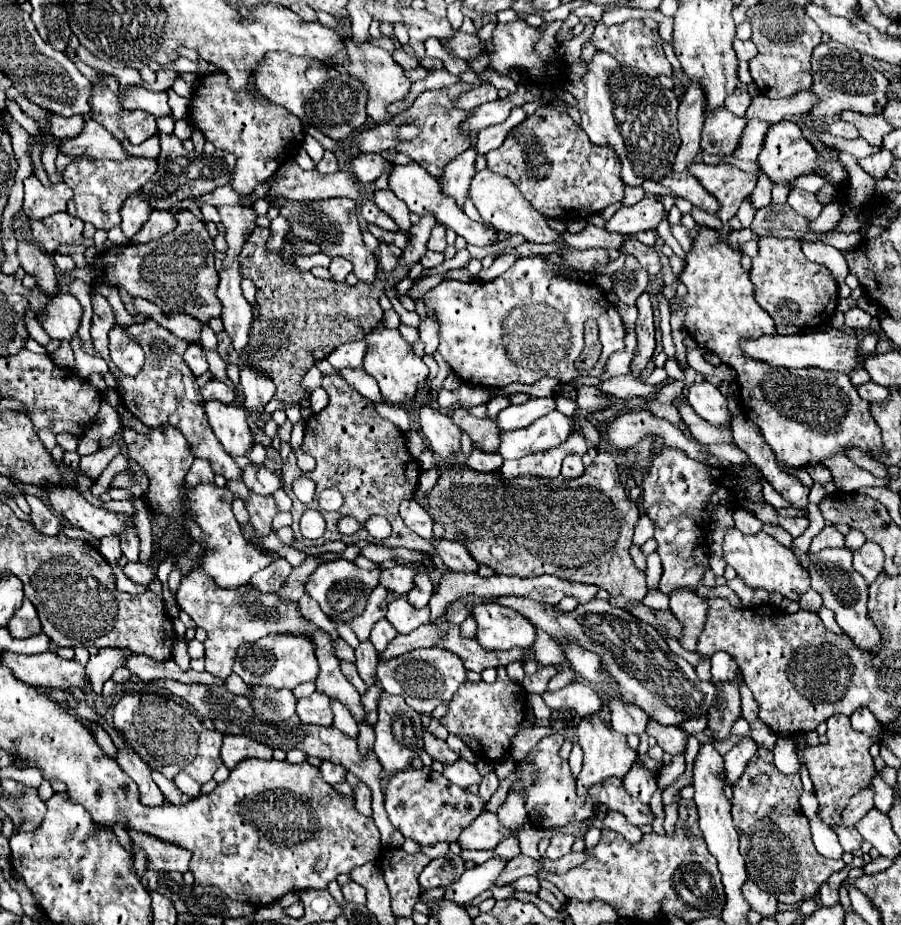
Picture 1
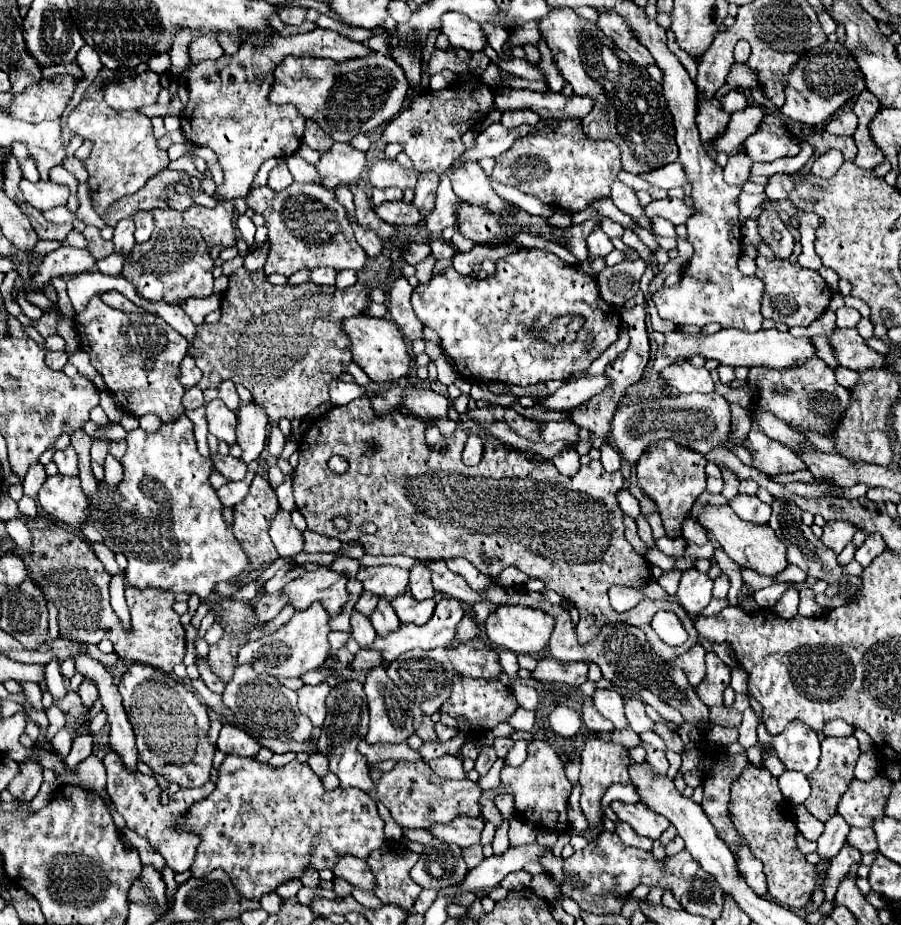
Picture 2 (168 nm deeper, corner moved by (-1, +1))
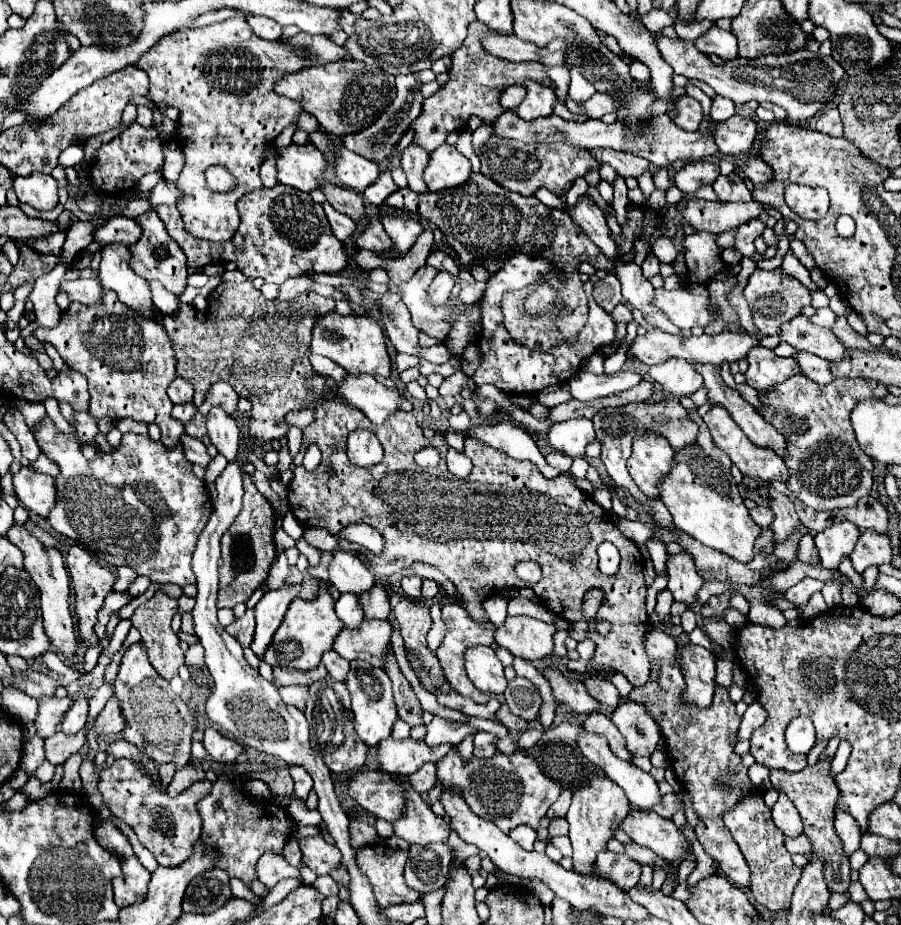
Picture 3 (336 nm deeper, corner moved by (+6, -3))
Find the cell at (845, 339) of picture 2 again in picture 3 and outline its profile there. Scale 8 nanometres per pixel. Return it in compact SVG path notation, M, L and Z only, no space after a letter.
M799 315L791 323L781 327L779 337L799 351L813 353L827 361L837 361L841 359L841 355L845 355L845 345L833 335L833 331L813 325L813 321L805 315Z

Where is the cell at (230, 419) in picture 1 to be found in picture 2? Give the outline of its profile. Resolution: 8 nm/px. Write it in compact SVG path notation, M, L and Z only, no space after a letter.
M214 399L206 405L206 417L208 417L208 429L214 437L220 441L226 441L228 445L236 443L236 413L230 411L220 399Z

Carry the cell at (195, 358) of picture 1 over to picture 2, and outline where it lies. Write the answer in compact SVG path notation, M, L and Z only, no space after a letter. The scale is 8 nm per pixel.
M186 355L180 363L180 375L178 375L178 381L182 387L190 389L194 385L198 385L198 381L202 379L202 371L196 367L194 359L190 355Z

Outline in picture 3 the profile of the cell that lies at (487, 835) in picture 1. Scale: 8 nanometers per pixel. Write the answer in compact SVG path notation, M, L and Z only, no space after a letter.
M405 789L405 793L407 793L407 813L403 819L393 823L395 835L423 847L435 841L445 843L449 839L449 833L453 831L451 823L435 815L417 791Z

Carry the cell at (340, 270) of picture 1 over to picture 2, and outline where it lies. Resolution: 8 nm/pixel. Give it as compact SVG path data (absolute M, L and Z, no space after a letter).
M312 269L310 271L310 281L318 283L318 285L334 285L336 271L332 271L332 269Z

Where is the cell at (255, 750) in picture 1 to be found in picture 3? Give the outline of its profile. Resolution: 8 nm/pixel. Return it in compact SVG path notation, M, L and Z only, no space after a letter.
M205 729L205 739L203 745L207 749L207 753L211 755L213 761L219 763L235 763L237 755L243 751L243 747L229 737L223 737L217 729Z

